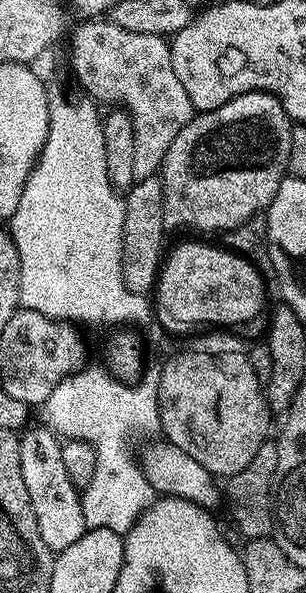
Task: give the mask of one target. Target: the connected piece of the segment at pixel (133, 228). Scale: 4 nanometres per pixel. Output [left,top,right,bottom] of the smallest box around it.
[122,178,166,296]

